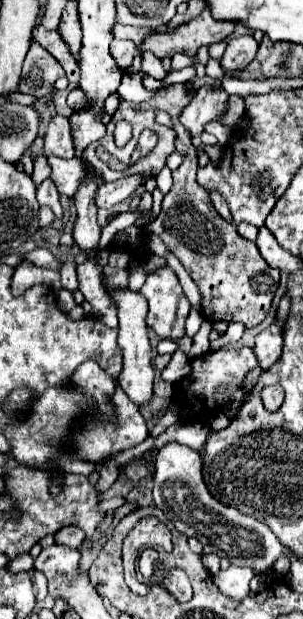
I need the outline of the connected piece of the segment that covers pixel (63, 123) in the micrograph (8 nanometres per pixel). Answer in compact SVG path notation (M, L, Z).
M55 115L47 127L45 133L45 155L55 155L61 159L75 157L71 131L69 131L69 119Z

